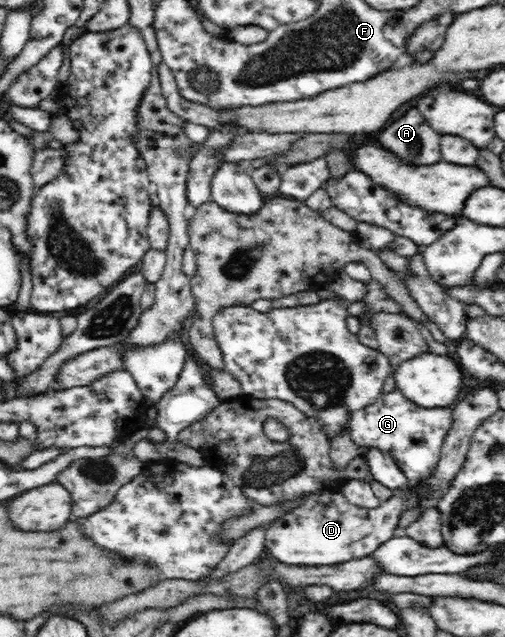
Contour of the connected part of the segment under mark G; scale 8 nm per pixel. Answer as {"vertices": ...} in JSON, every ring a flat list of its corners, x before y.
{"vertices":[[397,388,391,392,381,392,378,399,372,406,358,410,352,415,349,421,350,437,355,446,365,449,376,449,389,452,396,460,398,467,410,481,424,481,434,471,441,456,441,447,444,443,447,431,451,428,453,413,451,407,434,407,433,410,426,410,416,406,409,399,404,398]]}

